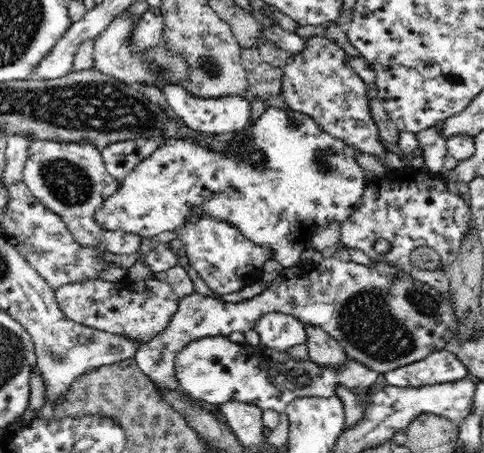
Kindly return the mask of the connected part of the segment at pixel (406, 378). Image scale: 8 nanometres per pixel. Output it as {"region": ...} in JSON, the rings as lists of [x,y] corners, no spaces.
{"region":[[[450,351],[432,353],[426,360],[408,363],[384,374],[388,384],[397,387],[422,387],[468,377],[467,369]]]}

